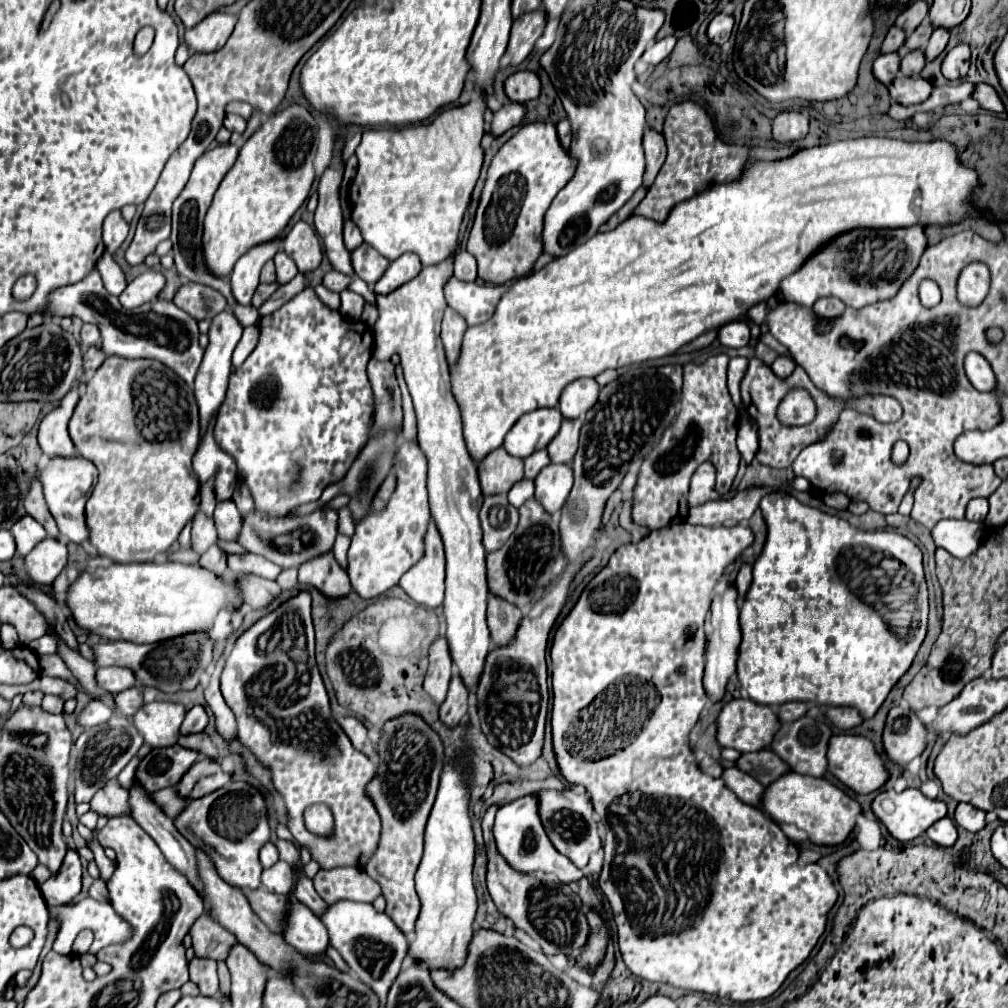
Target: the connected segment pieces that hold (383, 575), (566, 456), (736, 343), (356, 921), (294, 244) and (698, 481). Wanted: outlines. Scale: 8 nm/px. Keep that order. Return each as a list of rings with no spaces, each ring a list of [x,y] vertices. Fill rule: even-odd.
[[[404,442],[396,454],[396,492],[380,514],[368,514],[352,536],[348,550],[348,576],[354,592],[364,598],[376,598],[400,582],[404,572],[424,556],[424,532],[430,524],[426,470],[428,460],[414,442]]]
[[[562,420],[560,432],[546,446],[552,464],[572,464],[578,448],[580,426],[582,426],[580,420]]]
[[[738,320],[720,326],[716,334],[718,334],[720,344],[730,346],[730,348],[740,348],[740,346],[746,346],[750,342],[748,326],[744,322],[738,322]]]
[[[338,900],[336,904],[330,904],[320,920],[324,920],[330,944],[340,952],[340,956],[358,974],[358,978],[372,986],[372,990],[384,1004],[388,988],[396,980],[402,958],[408,952],[408,942],[400,928],[386,914],[376,912],[372,904],[352,900]]]
[[[296,222],[288,234],[282,238],[282,250],[296,262],[300,272],[310,272],[318,268],[322,260],[322,246],[316,232],[304,222]]]
[[[702,464],[698,466],[696,474],[692,476],[692,482],[690,482],[690,506],[698,506],[698,504],[704,504],[708,500],[714,500],[714,498],[730,498],[734,492],[730,494],[724,494],[724,496],[718,496],[714,492],[714,466],[712,464]]]

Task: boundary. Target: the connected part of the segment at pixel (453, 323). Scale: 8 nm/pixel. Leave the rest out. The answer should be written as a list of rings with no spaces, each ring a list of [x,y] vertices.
[[[446,308],[444,320],[442,320],[442,344],[446,350],[446,360],[448,364],[456,364],[458,354],[460,354],[460,342],[464,338],[466,332],[466,322],[464,318],[460,318],[460,314],[456,314],[454,310]]]

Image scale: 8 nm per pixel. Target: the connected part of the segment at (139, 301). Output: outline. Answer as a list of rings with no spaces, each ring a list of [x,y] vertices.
[[[146,270],[142,276],[134,278],[128,288],[120,294],[120,304],[126,310],[133,310],[136,306],[142,306],[144,302],[150,302],[158,296],[158,292],[164,286],[164,276],[154,270]]]

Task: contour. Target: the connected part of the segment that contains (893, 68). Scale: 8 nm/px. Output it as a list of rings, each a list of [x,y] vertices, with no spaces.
[[[892,52],[892,54],[882,54],[874,60],[874,76],[882,82],[882,84],[890,84],[896,76],[896,72],[900,70],[900,54]]]

